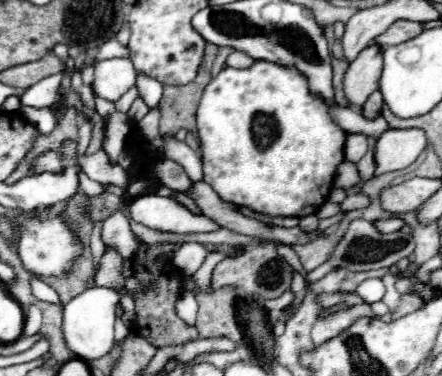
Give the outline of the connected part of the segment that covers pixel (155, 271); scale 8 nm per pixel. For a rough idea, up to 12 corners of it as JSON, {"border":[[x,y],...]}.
{"border":[[140,238],[132,272],[142,290],[134,332],[152,346],[198,340],[176,314],[182,278],[172,270],[174,244]]}

